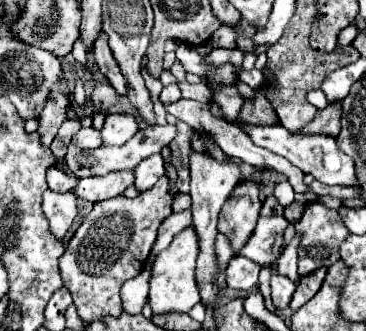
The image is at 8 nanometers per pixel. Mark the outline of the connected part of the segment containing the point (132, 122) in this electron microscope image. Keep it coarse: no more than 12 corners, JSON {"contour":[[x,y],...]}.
{"contour":[[130,113],[106,115],[102,145],[124,145],[140,129]]}

